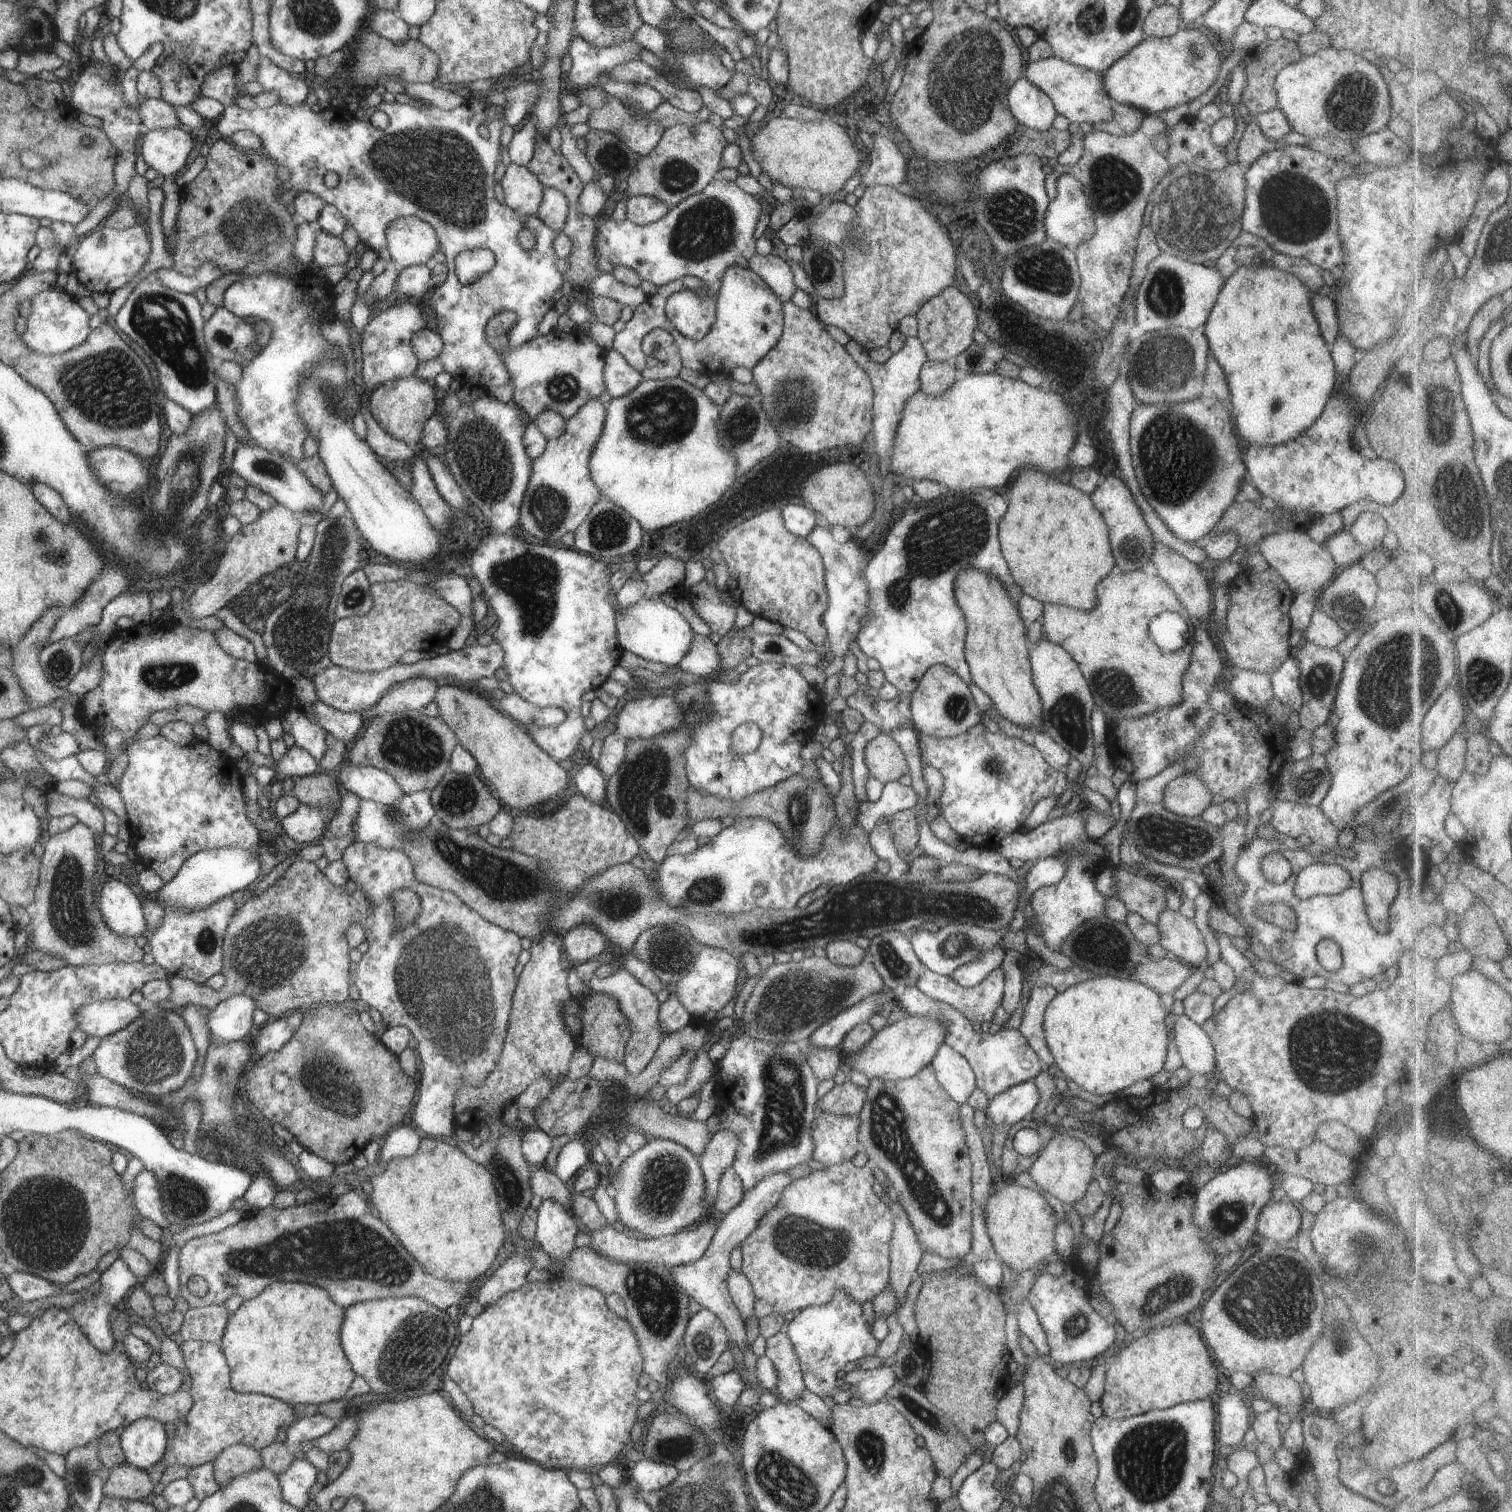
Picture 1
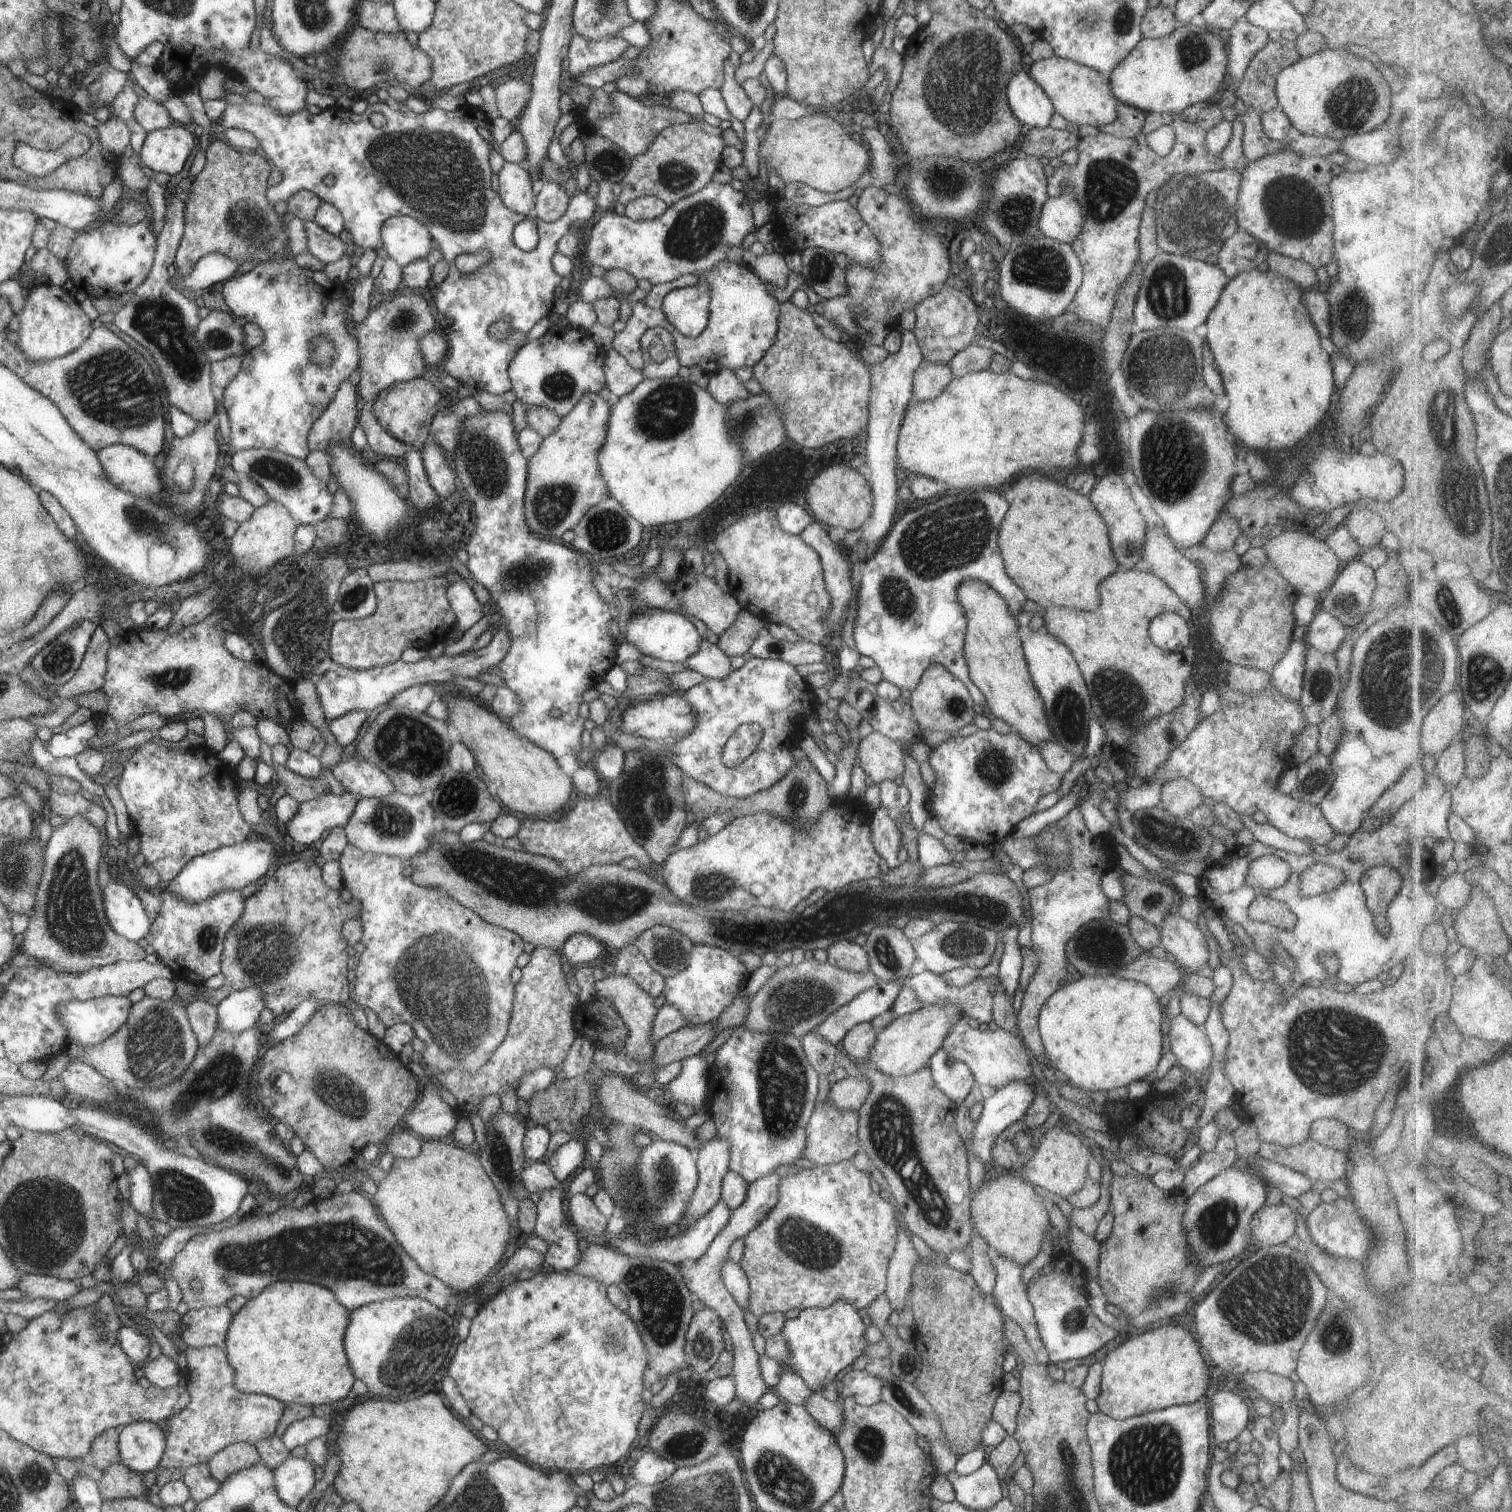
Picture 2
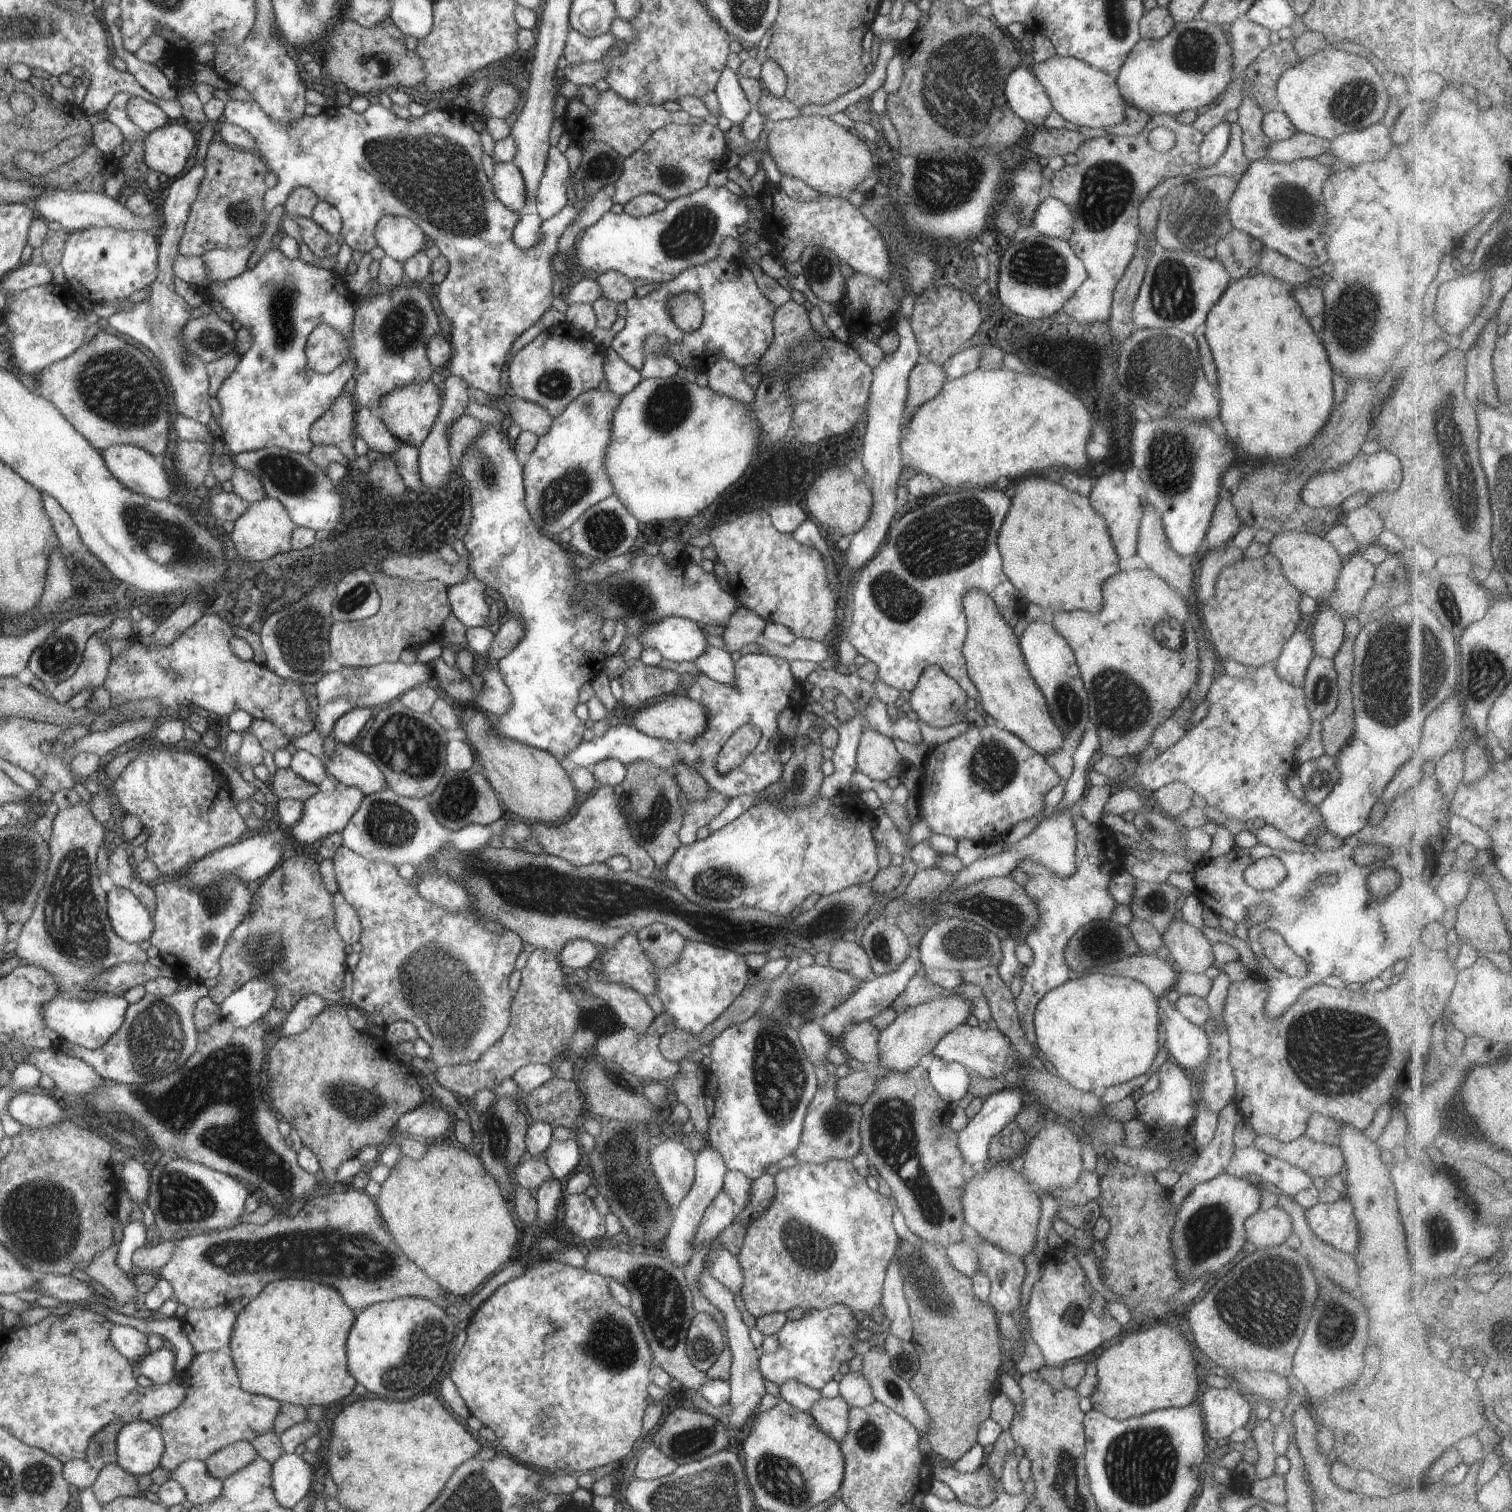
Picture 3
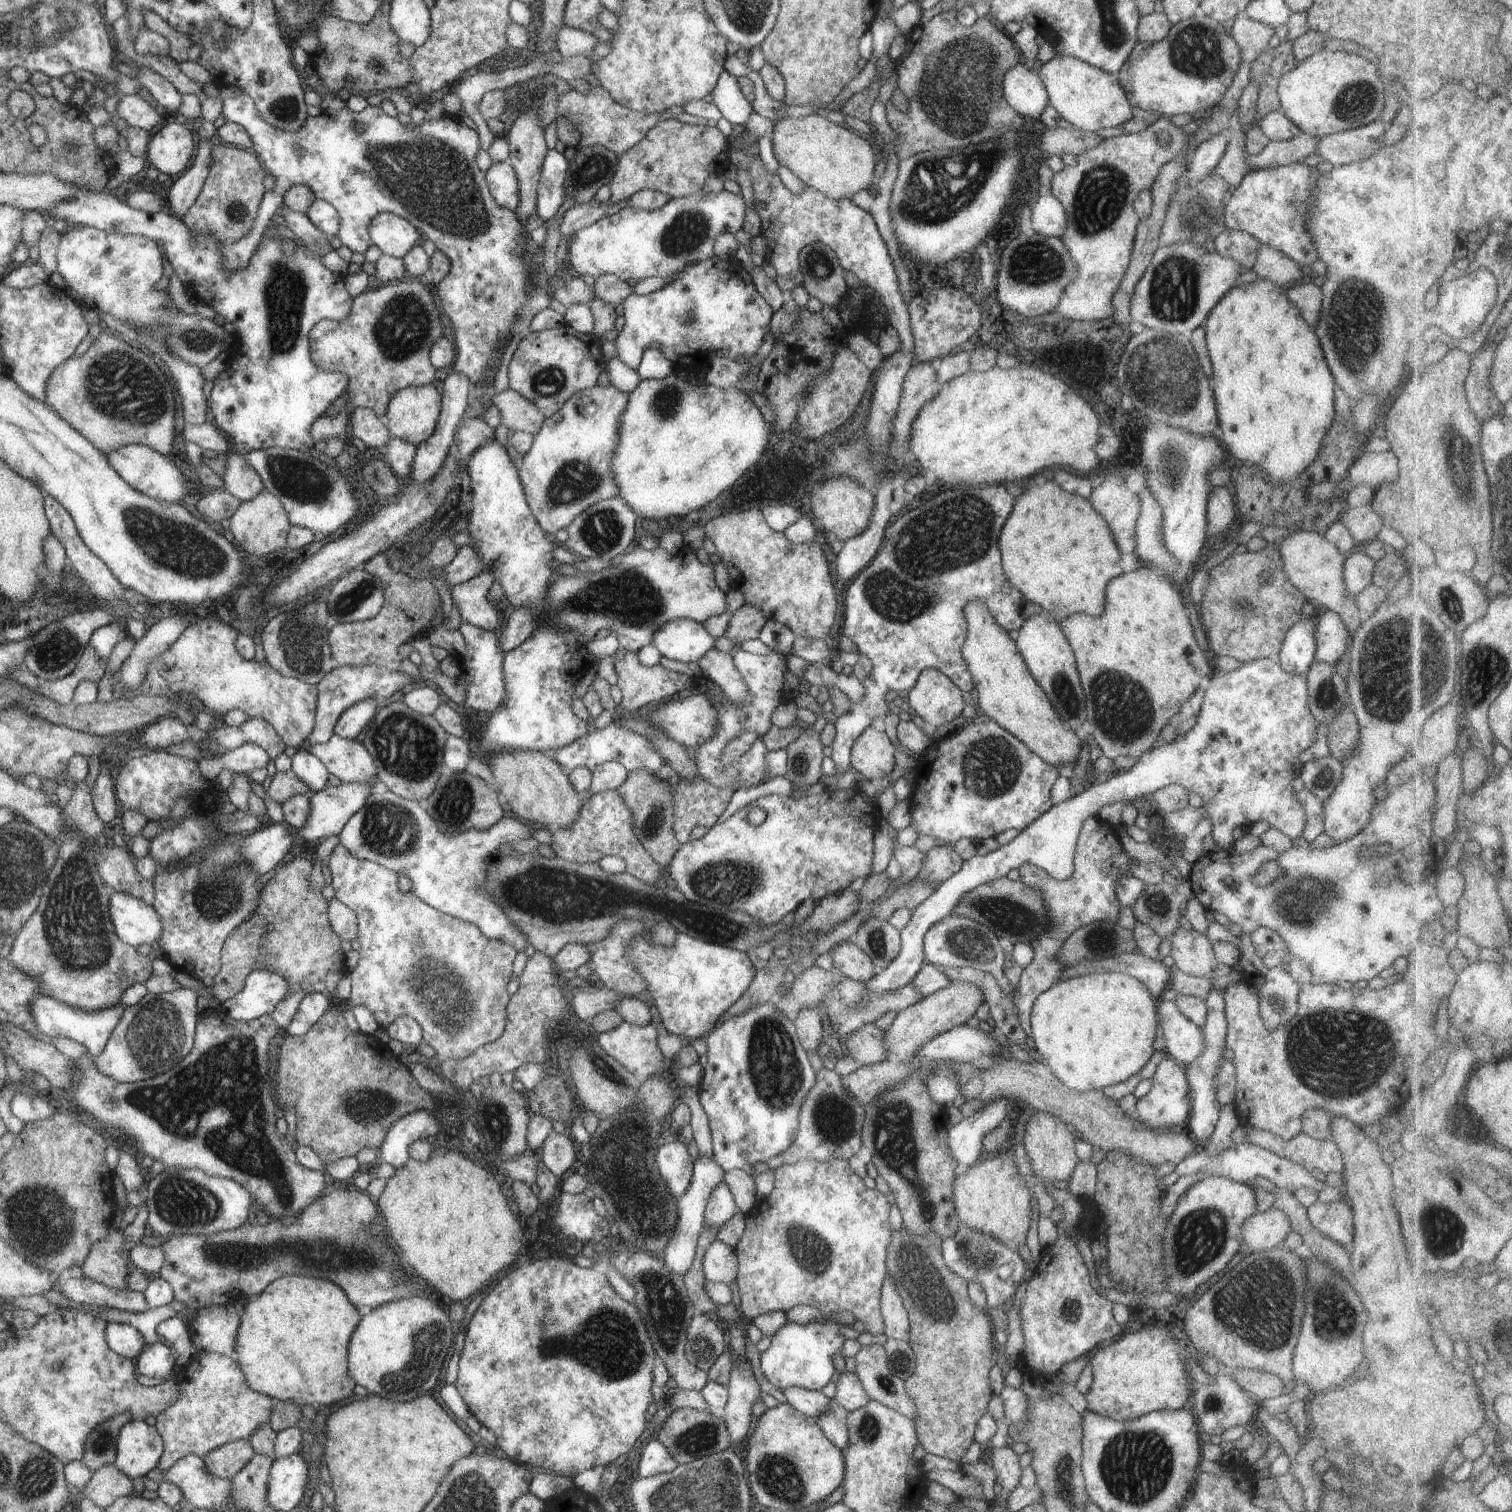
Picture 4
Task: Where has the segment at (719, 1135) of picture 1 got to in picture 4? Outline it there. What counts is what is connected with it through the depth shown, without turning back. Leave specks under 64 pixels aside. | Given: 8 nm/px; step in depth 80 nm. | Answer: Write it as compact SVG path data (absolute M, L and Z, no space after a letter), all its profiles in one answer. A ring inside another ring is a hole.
M710 1155L698 1157L693 1162L693 1175L687 1191L677 1199L677 1223L669 1241L659 1254L672 1272L683 1275L692 1266L697 1242L705 1227L705 1208L712 1191L723 1182L725 1170Z

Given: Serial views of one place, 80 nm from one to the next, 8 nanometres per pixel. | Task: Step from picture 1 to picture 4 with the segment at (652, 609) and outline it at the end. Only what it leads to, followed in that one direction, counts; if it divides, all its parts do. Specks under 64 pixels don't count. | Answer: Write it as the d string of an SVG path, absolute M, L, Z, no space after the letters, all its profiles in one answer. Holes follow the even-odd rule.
M676 619L663 624L652 635L653 646L661 652L661 656L680 660L680 662L696 662L711 648L715 648L716 636L711 634L706 625L692 619Z

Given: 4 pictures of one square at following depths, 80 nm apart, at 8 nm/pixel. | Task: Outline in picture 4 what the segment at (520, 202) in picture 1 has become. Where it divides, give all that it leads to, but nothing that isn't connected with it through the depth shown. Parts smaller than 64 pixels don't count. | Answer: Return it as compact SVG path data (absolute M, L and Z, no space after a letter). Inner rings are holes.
M508 162L493 163L488 172L485 172L485 176L492 196L499 205L516 211L520 201L519 177L515 168Z

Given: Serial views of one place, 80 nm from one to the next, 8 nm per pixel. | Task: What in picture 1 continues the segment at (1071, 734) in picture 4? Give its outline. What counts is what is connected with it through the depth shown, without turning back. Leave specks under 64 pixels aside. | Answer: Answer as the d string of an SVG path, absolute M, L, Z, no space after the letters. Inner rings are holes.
M968 567L954 579L955 599L964 617L965 660L974 684L994 703L994 717L1007 718L1022 728L1041 730L1043 706L1034 686L1030 643L1017 602L997 576Z

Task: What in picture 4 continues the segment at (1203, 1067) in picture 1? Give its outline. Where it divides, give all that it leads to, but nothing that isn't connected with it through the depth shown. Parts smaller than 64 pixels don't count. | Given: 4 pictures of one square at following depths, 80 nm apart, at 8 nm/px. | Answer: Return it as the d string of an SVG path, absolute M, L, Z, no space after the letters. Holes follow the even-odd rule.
M1160 998L1157 1003L1159 1024L1164 1032L1167 1056L1172 1057L1182 1067L1188 1066L1204 1050L1202 1029L1188 1020L1176 1006L1174 1001Z

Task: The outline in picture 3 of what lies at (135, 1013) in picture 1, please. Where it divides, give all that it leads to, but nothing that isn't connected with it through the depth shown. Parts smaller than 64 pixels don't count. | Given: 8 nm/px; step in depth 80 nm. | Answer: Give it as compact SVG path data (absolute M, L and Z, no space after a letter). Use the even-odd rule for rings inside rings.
M102 993L91 1001L85 1001L62 994L43 1004L45 1023L54 1029L63 1042L80 1045L87 1049L100 1049L108 1039L122 1026L128 1001L124 997Z

